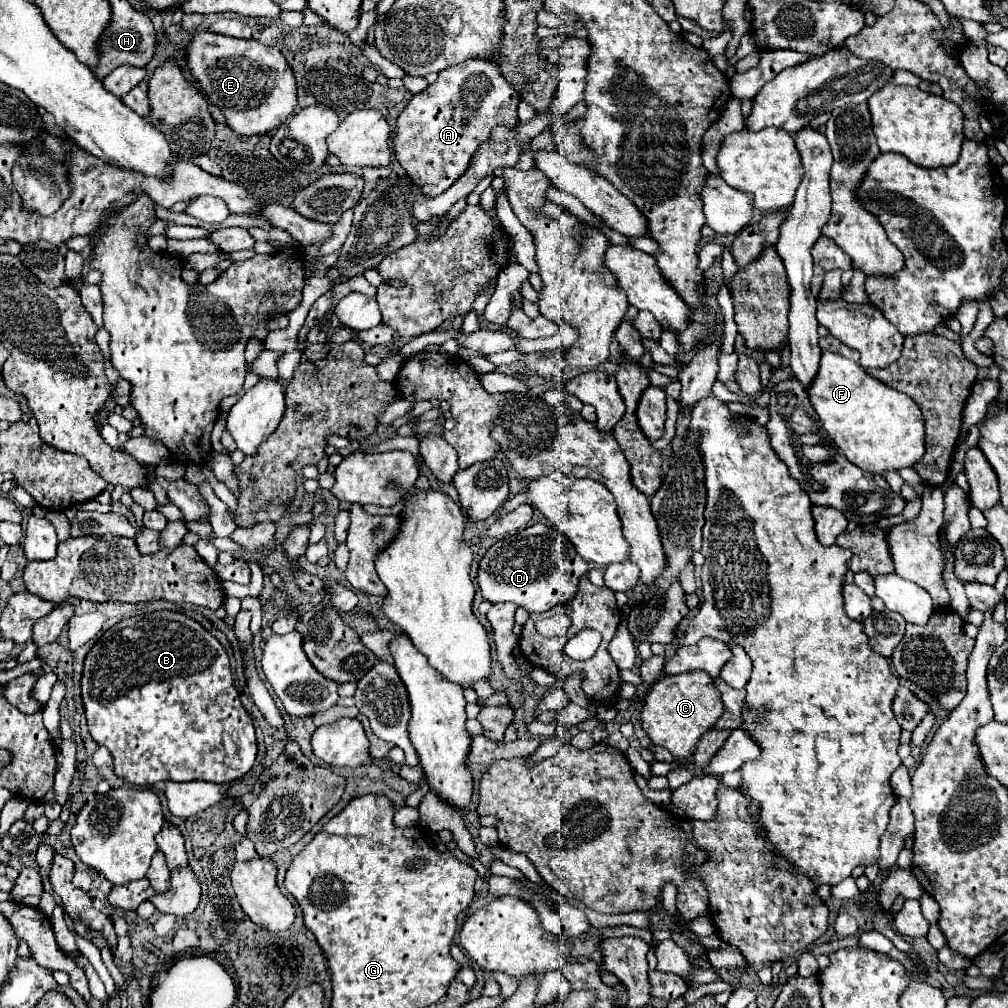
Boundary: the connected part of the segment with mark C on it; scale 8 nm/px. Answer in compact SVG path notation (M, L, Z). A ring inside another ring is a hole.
M689 671L663 677L651 685L641 711L641 727L653 745L665 747L675 759L683 759L693 755L699 737L715 725L721 711L723 703L719 691L713 687L713 679L703 671Z

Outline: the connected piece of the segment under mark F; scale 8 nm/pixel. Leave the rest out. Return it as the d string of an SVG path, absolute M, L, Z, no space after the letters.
M821 351L819 371L807 389L809 401L829 437L845 457L867 473L897 471L911 467L925 453L925 427L921 409L907 395L887 389L879 379L865 373L853 359L833 351Z

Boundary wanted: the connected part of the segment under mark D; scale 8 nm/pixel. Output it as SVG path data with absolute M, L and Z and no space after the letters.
M531 525L517 535L505 537L491 545L479 561L477 585L481 595L489 603L511 601L529 613L543 613L553 609L557 603L567 603L577 591L577 583L591 571L591 563L583 561L571 541L555 525Z

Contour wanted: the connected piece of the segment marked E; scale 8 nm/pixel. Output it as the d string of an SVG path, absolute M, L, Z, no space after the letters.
M203 29L193 35L187 49L187 67L199 83L203 97L221 109L227 125L237 135L251 137L271 133L293 113L297 105L295 77L277 47Z

